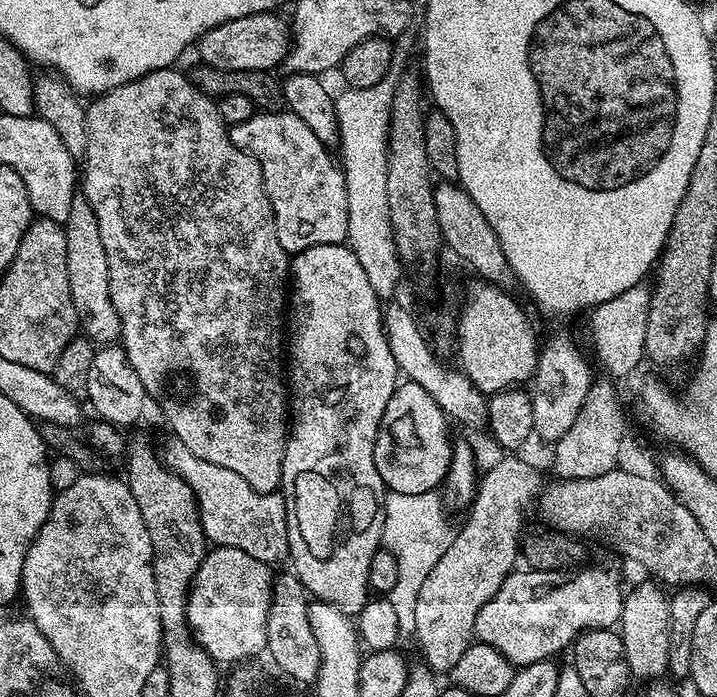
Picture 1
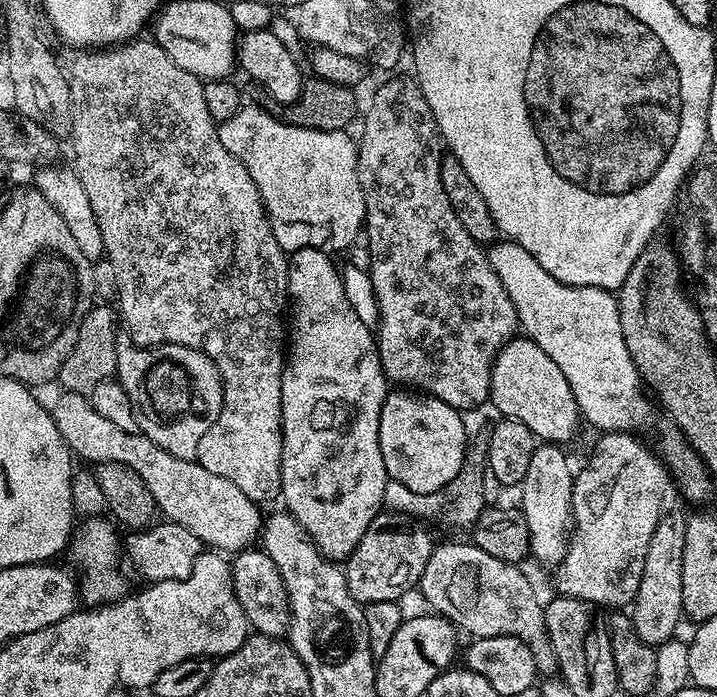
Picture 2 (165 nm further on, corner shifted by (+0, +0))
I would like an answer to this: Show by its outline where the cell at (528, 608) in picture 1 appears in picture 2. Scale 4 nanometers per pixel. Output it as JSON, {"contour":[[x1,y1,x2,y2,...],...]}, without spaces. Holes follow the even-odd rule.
{"contour":[[630,432,603,433,588,465,575,473,572,481,572,531,566,554,554,568,555,591,561,596,573,596,601,609,620,610,631,605,638,594,646,548,658,526,660,500,674,484,668,465,638,437]]}

